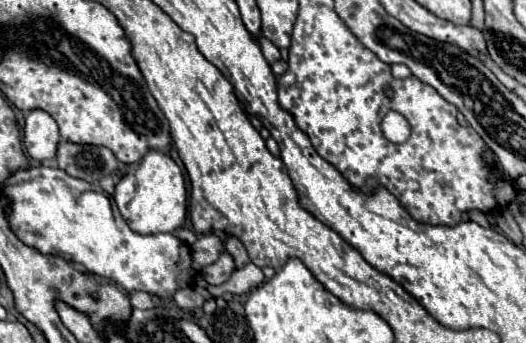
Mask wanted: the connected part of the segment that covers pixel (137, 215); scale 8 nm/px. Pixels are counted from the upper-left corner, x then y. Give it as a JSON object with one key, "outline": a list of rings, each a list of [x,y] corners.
{"outline":[[[150,150],[142,158],[134,176],[124,176],[116,184],[114,200],[122,218],[138,234],[176,232],[184,226],[186,220],[186,184],[182,170],[168,154],[158,150]]]}

